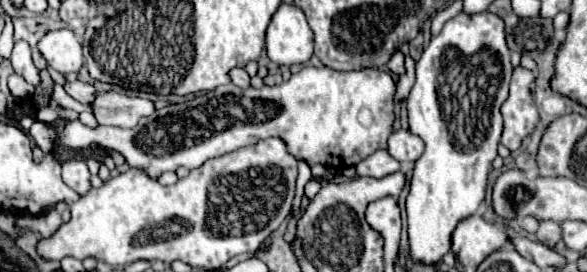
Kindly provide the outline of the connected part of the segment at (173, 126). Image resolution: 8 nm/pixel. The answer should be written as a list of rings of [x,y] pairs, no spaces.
[[[305,66],[301,72],[293,74],[289,82],[279,86],[263,86],[263,88],[239,88],[235,84],[225,84],[211,92],[205,92],[189,102],[169,104],[161,110],[155,110],[151,116],[141,118],[135,128],[111,128],[111,126],[97,126],[87,128],[81,120],[67,122],[65,128],[57,134],[55,145],[65,145],[71,149],[86,149],[92,144],[107,150],[121,153],[127,164],[133,168],[145,170],[151,180],[157,180],[167,170],[177,170],[185,166],[189,170],[199,168],[205,160],[235,152],[237,148],[245,148],[249,144],[257,144],[263,138],[279,136],[285,140],[287,150],[295,158],[307,160],[313,164],[325,164],[331,168],[347,168],[357,166],[363,158],[373,154],[375,150],[387,148],[387,138],[393,126],[393,94],[395,82],[389,72],[377,68],[365,68],[361,72],[339,72],[333,68],[313,68]]]

